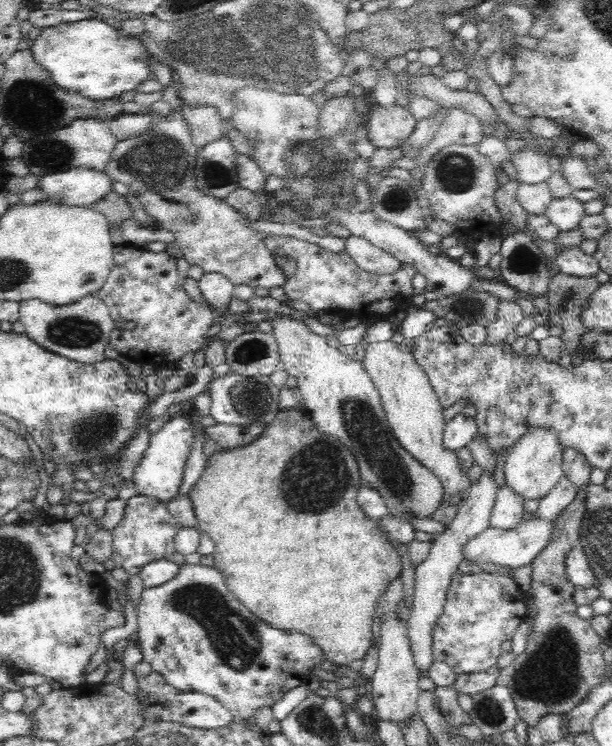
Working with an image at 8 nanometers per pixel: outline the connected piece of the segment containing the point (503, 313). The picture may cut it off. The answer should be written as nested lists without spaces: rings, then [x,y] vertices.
[[[500,301],[497,315],[486,327],[485,344],[500,344],[506,336],[513,332],[515,326],[524,319],[524,311],[514,301]]]

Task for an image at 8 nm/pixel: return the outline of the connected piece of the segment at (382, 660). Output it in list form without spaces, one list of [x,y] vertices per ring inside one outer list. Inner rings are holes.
[[[392,610],[384,614],[383,624],[380,624],[380,648],[378,648],[378,666],[373,675],[372,696],[376,714],[382,720],[398,723],[400,728],[413,718],[416,712],[416,698],[421,692],[418,680],[421,678],[417,670],[414,654],[408,639],[407,621],[399,618],[399,614]]]

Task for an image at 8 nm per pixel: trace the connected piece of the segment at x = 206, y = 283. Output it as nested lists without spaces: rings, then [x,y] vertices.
[[[205,273],[197,282],[205,302],[220,312],[229,312],[228,304],[232,300],[235,286],[233,282],[217,273]]]

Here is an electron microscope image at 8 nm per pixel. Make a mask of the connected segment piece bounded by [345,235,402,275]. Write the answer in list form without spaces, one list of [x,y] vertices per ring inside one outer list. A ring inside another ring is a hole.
[[[351,235],[346,238],[345,249],[357,266],[374,275],[394,274],[402,270],[402,264],[398,260],[361,236]]]

